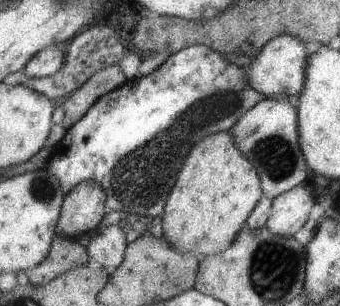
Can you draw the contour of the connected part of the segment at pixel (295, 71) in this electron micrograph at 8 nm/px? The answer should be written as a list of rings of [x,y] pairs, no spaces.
[[[284,34],[272,38],[261,50],[251,65],[246,70],[247,82],[266,98],[282,99],[288,95],[300,95],[305,85],[305,73],[309,66],[309,57],[317,49],[320,49],[321,43],[312,42],[307,44],[305,41]]]

